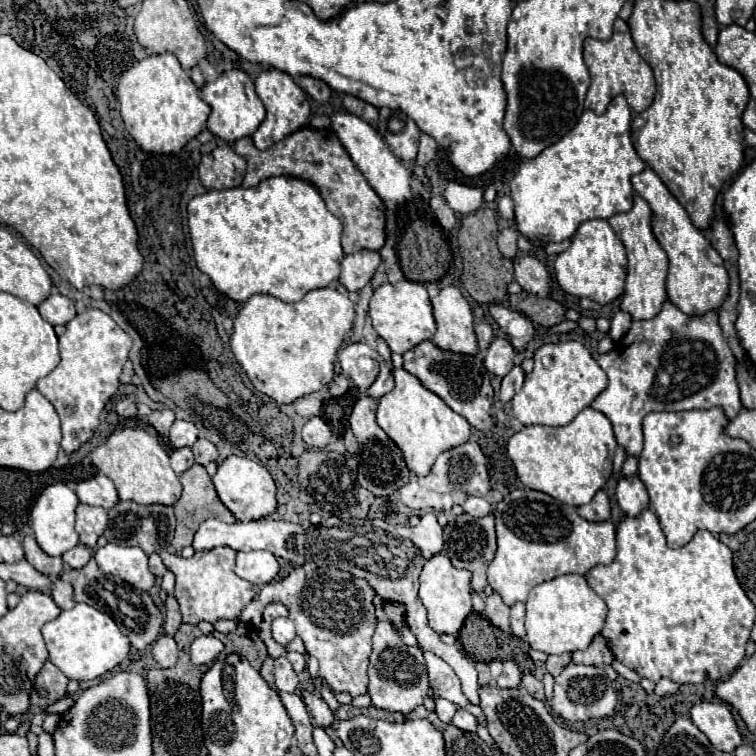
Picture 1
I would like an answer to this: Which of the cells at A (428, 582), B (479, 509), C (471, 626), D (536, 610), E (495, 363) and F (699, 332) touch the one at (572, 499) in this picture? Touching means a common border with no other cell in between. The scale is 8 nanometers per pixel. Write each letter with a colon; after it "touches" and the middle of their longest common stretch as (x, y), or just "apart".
A: apart
B: apart
C: apart
D: apart
E: apart
F: touches (606, 417)

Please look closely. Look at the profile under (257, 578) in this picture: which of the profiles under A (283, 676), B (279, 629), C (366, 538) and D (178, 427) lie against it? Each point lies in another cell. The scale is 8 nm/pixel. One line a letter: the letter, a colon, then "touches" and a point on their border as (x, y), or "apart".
A: apart
B: apart
C: touches (259, 549)
D: apart

